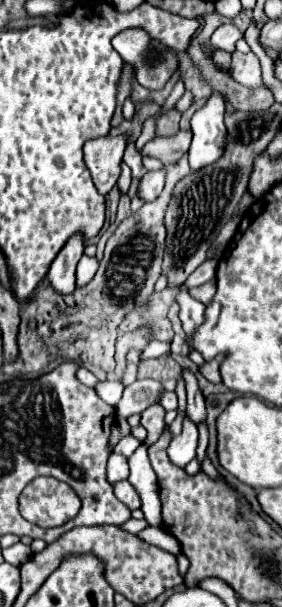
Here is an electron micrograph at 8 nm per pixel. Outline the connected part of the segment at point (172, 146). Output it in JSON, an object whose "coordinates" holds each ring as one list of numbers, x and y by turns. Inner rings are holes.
{"coordinates":[[186,130,186,132,178,132,174,136,164,136,164,138,154,138,150,140,142,150,140,150,140,156,146,158,158,158,164,166,168,164,176,164,184,152,188,152,188,146,190,146,190,140,192,140,192,132]]}

